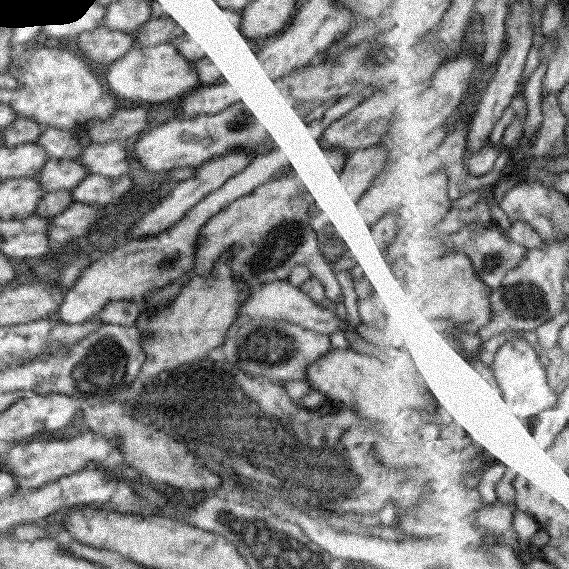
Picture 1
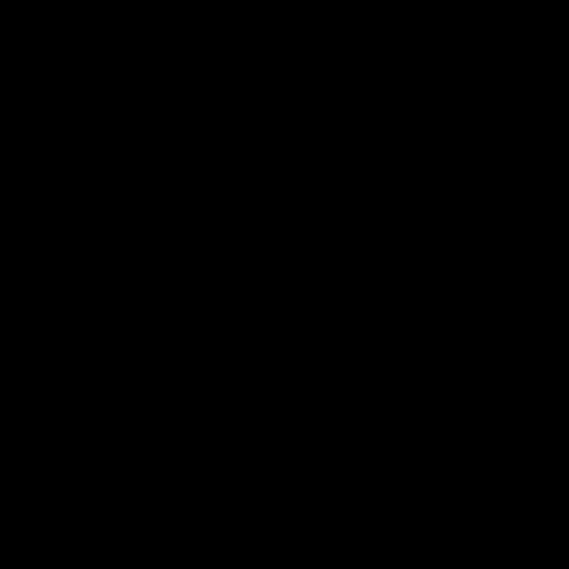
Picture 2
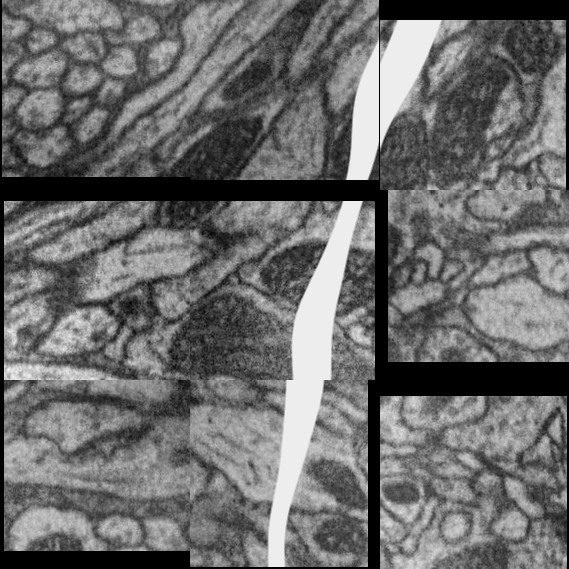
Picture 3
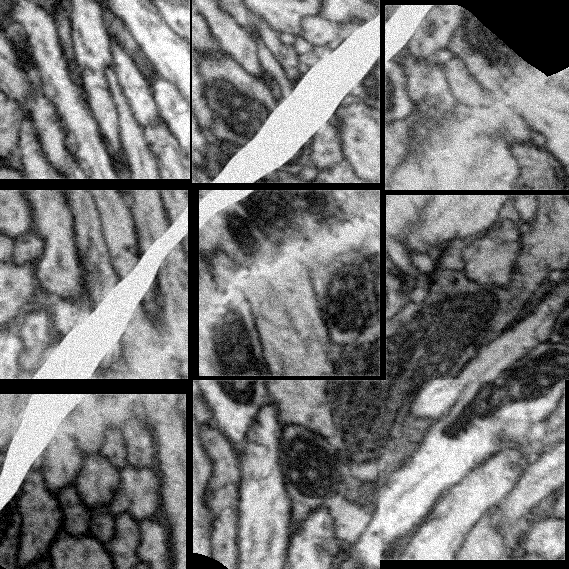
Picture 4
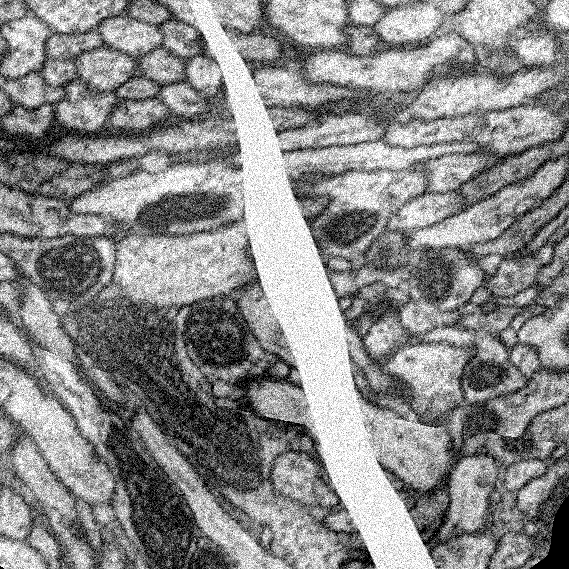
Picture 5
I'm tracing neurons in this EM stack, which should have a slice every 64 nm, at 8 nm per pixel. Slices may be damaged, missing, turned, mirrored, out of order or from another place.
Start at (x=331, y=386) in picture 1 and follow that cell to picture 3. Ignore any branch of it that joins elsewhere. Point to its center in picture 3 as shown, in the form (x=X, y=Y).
(x=518, y=310)

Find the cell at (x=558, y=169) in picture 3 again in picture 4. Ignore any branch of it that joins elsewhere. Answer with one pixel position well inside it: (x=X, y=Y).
(x=319, y=29)

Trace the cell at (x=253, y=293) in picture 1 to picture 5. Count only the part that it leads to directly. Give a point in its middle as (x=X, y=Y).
(x=262, y=318)

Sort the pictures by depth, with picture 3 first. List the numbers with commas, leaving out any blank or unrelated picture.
3, 4, 5, 1

